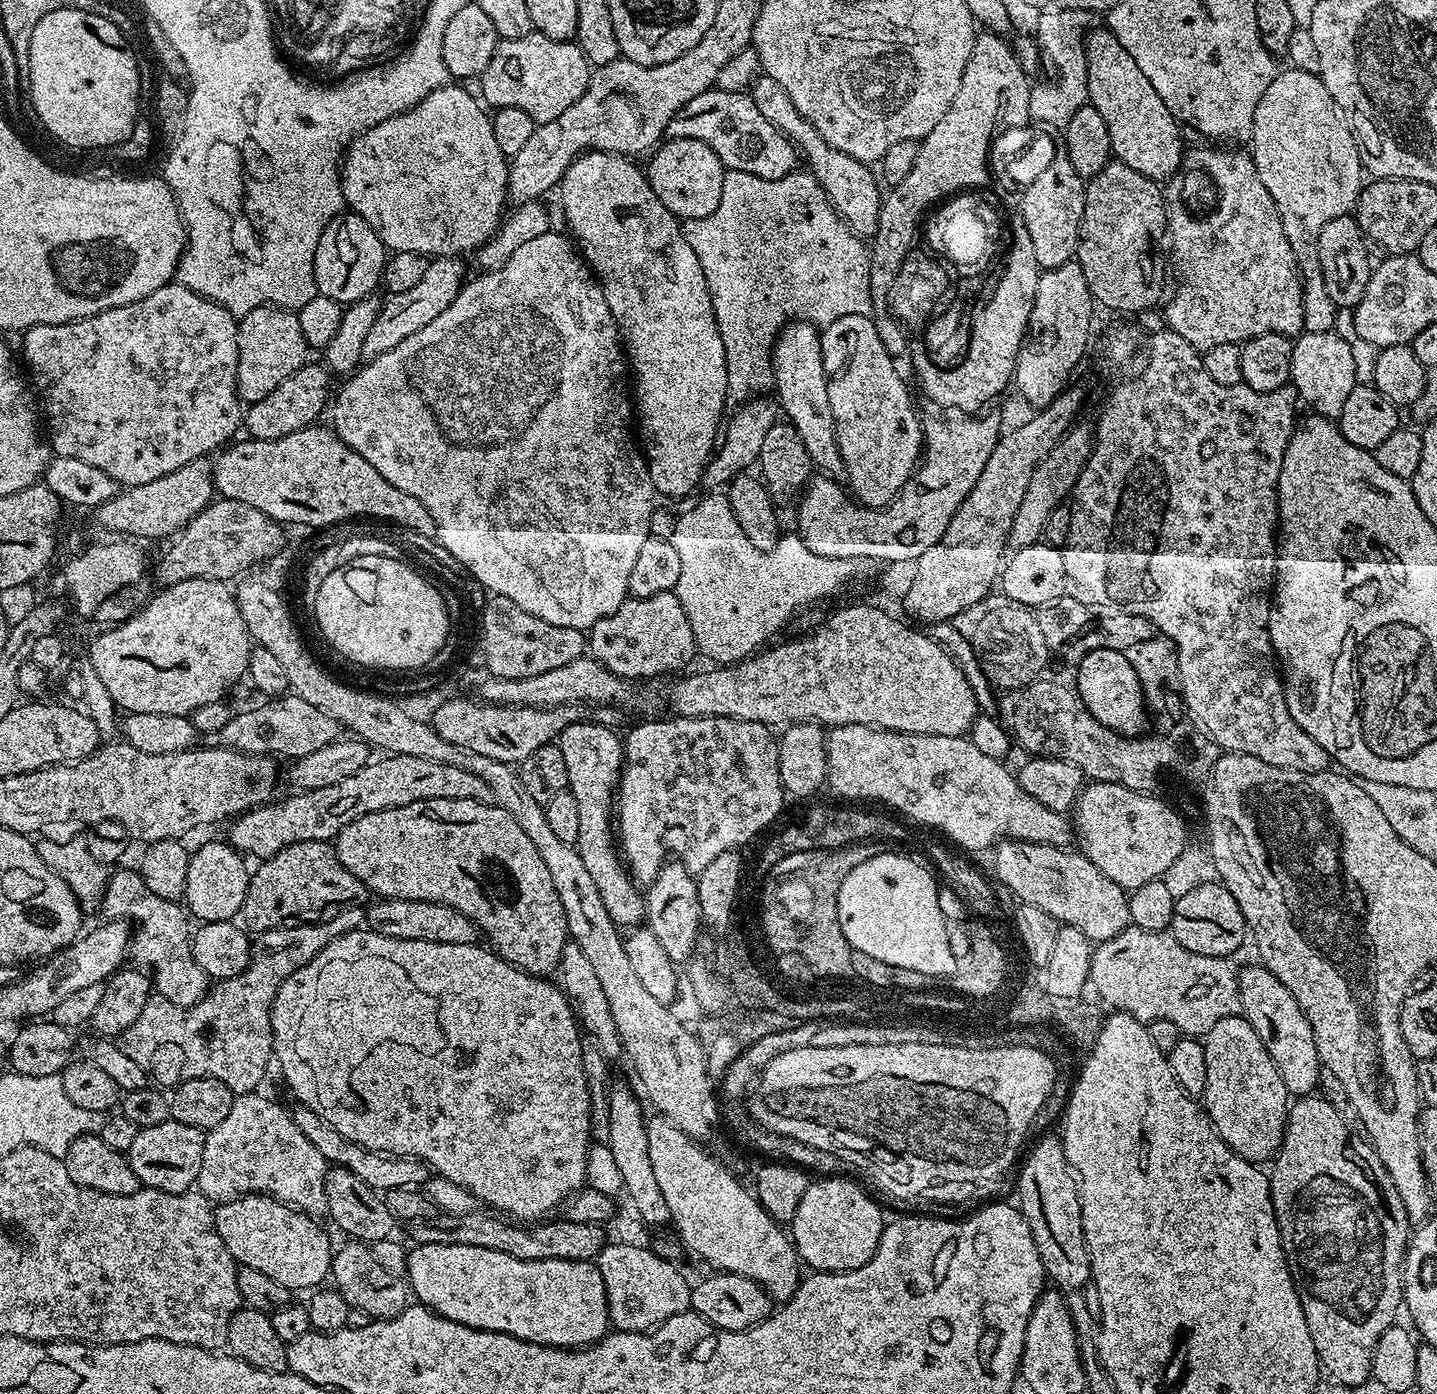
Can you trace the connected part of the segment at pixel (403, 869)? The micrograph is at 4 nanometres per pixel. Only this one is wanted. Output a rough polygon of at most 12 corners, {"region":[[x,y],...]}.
{"region":[[499,804],[362,814],[342,864],[454,906],[545,978],[570,940],[542,855]]}

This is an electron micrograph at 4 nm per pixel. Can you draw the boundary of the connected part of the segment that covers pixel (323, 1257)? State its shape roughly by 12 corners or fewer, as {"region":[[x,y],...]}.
{"region":[[273,1196],[217,1203],[237,1265],[278,1286],[329,1279],[321,1221]]}

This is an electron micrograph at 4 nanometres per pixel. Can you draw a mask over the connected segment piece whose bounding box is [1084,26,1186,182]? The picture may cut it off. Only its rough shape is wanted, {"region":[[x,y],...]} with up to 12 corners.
{"region":[[1107,27],[1084,38],[1088,103],[1113,157],[1157,182],[1182,125]]}

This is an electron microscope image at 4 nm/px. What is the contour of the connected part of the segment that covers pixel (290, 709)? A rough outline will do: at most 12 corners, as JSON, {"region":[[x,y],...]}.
{"region":[[295,694],[237,711],[221,748],[295,758],[341,739],[337,720]]}

